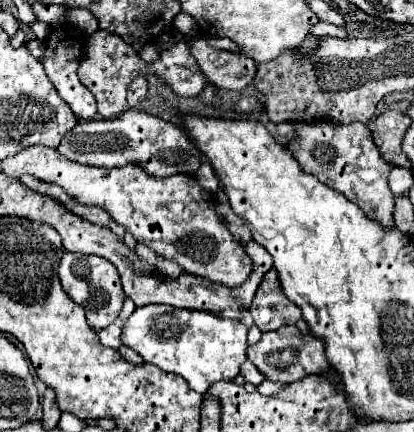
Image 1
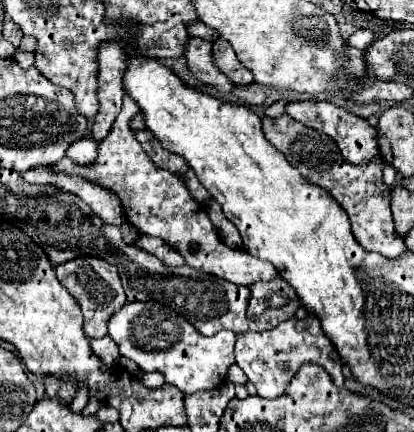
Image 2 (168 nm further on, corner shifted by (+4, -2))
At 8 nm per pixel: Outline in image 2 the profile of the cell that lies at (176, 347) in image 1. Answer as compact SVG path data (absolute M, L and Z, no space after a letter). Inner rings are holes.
M126 302L108 324L108 334L118 344L120 354L134 360L144 372L160 372L168 384L178 386L184 394L218 388L234 364L236 334L220 330L214 336L202 336L180 314L156 302Z

